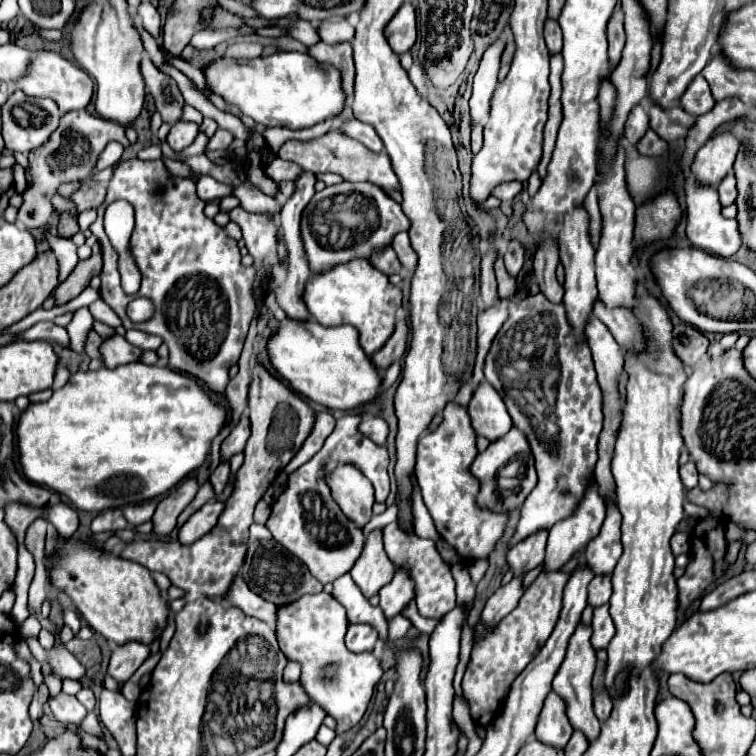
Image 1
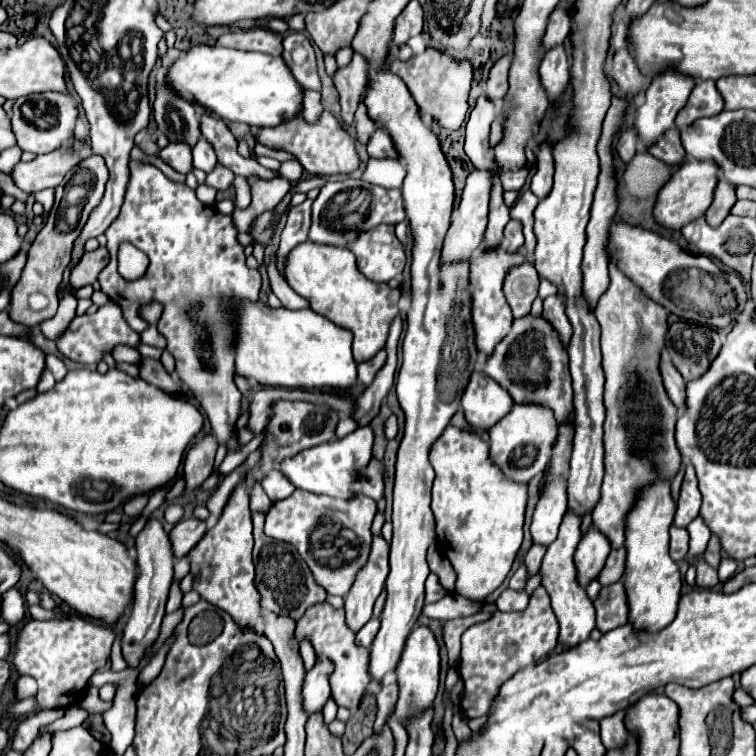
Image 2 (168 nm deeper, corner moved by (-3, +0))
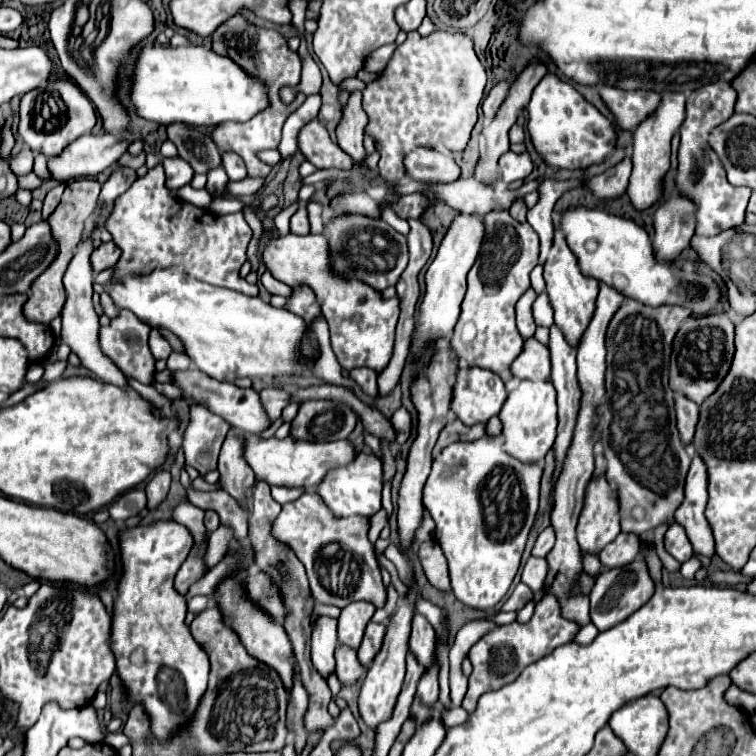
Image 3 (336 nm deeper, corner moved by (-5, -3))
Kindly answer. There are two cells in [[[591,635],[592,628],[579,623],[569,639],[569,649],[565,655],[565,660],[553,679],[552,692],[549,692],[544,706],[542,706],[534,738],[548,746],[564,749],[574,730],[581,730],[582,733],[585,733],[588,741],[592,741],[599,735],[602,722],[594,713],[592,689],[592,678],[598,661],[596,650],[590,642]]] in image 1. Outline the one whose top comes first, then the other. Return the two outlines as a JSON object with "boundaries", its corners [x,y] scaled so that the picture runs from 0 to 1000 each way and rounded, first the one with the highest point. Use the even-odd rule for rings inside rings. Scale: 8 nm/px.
{"boundaries":[[[[766,824],[766,828],[763,828],[759,839],[753,845],[753,858],[750,860],[750,866],[747,866],[747,873],[745,873],[730,902],[730,914],[741,918],[742,923],[746,923],[747,929],[750,929],[750,944],[758,964],[769,966],[770,970],[774,970],[778,980],[790,976],[796,956],[786,943],[783,897],[791,874],[788,860],[786,860],[780,849],[782,840],[783,831]]],[[[726,915],[708,962],[706,976],[725,987],[746,991],[758,967],[750,944],[750,929],[737,915]]]]}

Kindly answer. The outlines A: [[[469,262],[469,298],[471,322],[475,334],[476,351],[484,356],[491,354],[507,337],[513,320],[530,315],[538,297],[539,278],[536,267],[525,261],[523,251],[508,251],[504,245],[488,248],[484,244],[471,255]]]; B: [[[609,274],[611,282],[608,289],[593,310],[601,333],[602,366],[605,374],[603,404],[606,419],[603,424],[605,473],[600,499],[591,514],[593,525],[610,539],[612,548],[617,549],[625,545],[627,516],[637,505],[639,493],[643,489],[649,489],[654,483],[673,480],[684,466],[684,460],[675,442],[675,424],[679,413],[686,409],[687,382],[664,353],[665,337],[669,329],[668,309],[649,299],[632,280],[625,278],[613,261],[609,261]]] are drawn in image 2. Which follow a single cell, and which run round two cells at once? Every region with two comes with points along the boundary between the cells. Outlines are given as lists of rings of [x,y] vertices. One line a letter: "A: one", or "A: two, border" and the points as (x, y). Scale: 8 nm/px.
A: two, border (524, 260), (506, 275), (502, 285), (507, 306), (511, 311), (511, 315), (515, 318)
B: two, border (664, 353), (660, 357), (659, 365), (663, 386), (667, 396), (679, 412)

